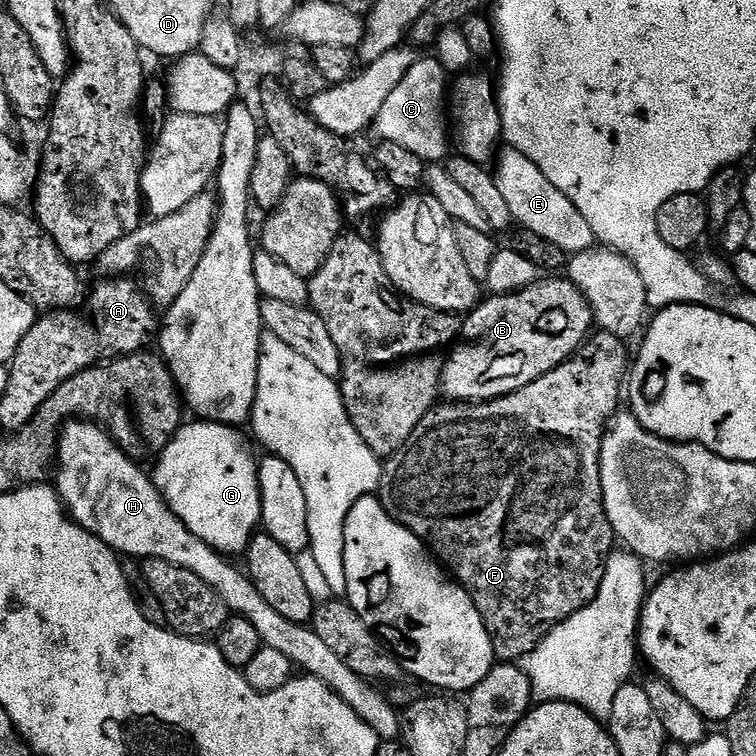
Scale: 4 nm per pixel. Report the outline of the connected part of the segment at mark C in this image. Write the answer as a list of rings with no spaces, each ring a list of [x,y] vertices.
[[[421,57],[410,68],[406,77],[399,82],[382,110],[376,115],[374,132],[385,143],[400,145],[417,154],[418,157],[430,164],[438,164],[447,159],[448,152],[448,116],[446,99],[448,96],[448,74],[438,58]]]

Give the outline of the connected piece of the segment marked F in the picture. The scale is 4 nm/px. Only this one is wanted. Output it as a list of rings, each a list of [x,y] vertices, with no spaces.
[[[597,331],[565,364],[560,364],[542,378],[522,386],[522,390],[487,402],[441,403],[426,413],[422,422],[418,422],[414,434],[410,434],[404,443],[404,448],[383,461],[378,493],[380,505],[388,511],[392,519],[409,528],[424,543],[425,548],[431,551],[433,557],[451,573],[456,583],[463,586],[466,594],[470,594],[478,614],[482,614],[482,622],[492,643],[491,655],[497,656],[497,661],[523,661],[524,656],[533,652],[550,634],[550,630],[585,608],[598,594],[604,577],[604,567],[614,551],[614,533],[602,498],[600,447],[604,445],[604,433],[609,420],[621,407],[622,393],[626,388],[625,380],[630,372],[630,356],[628,360],[628,348],[624,344],[627,343],[621,337]]]

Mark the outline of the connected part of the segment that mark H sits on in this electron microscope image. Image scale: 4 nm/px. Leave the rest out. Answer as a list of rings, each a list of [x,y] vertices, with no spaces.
[[[77,418],[65,424],[58,437],[58,467],[54,472],[54,480],[56,476],[54,487],[60,493],[60,502],[64,505],[70,519],[78,527],[85,528],[90,534],[94,534],[102,542],[106,542],[106,546],[119,555],[139,560],[158,559],[198,575],[198,578],[215,590],[233,615],[242,616],[248,622],[253,623],[260,641],[265,647],[281,651],[286,658],[290,658],[295,667],[306,670],[305,673],[309,677],[320,680],[330,691],[338,694],[338,698],[342,698],[342,702],[346,702],[346,706],[350,706],[350,710],[354,710],[354,714],[358,714],[358,718],[362,718],[362,722],[366,722],[366,726],[373,728],[381,741],[395,741],[402,732],[402,716],[394,707],[391,699],[385,693],[383,696],[376,689],[379,687],[373,686],[358,674],[354,674],[350,670],[350,666],[346,666],[346,662],[342,662],[342,658],[338,658],[338,654],[334,654],[334,650],[330,650],[330,646],[326,646],[326,642],[322,642],[322,638],[311,627],[290,622],[278,611],[271,609],[262,594],[258,592],[258,588],[241,569],[239,571],[234,568],[226,561],[229,559],[214,551],[206,542],[202,542],[202,538],[195,536],[168,509],[168,503],[164,501],[163,496],[156,488],[153,477],[149,473],[147,476],[136,465],[139,463],[129,456],[105,429],[103,432],[100,428],[103,427],[99,423]]]

